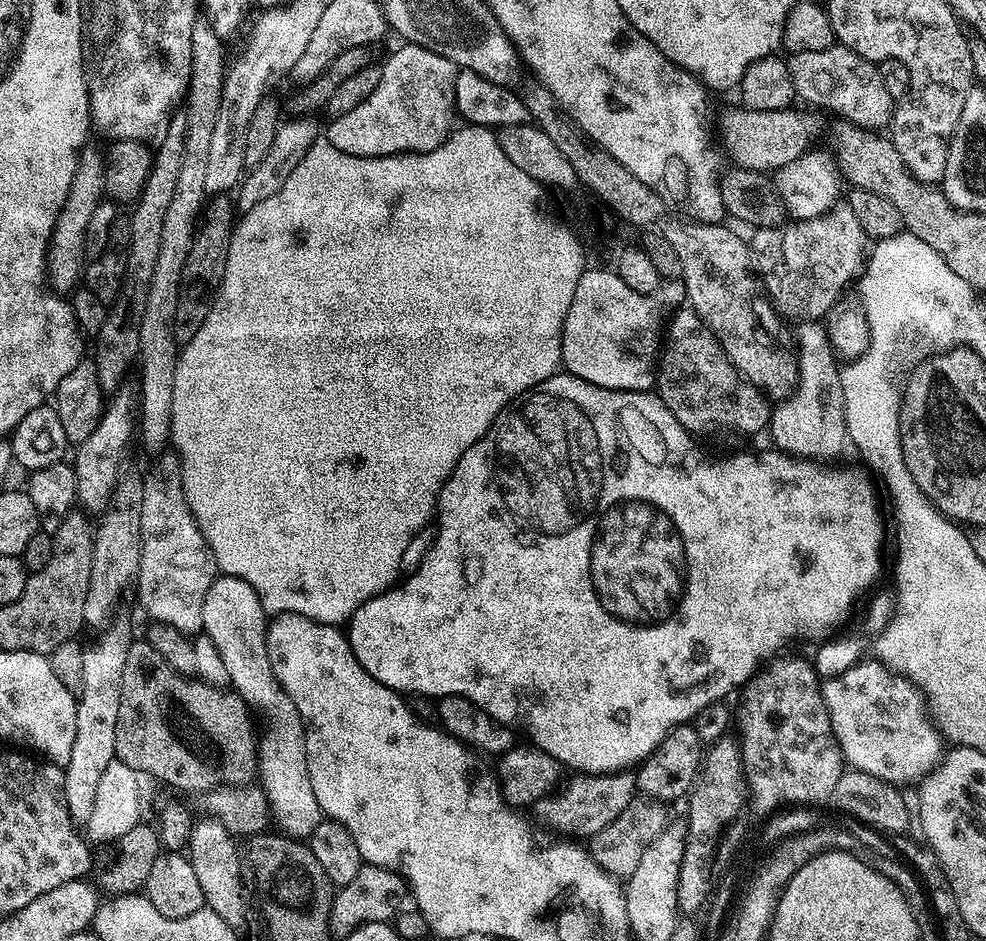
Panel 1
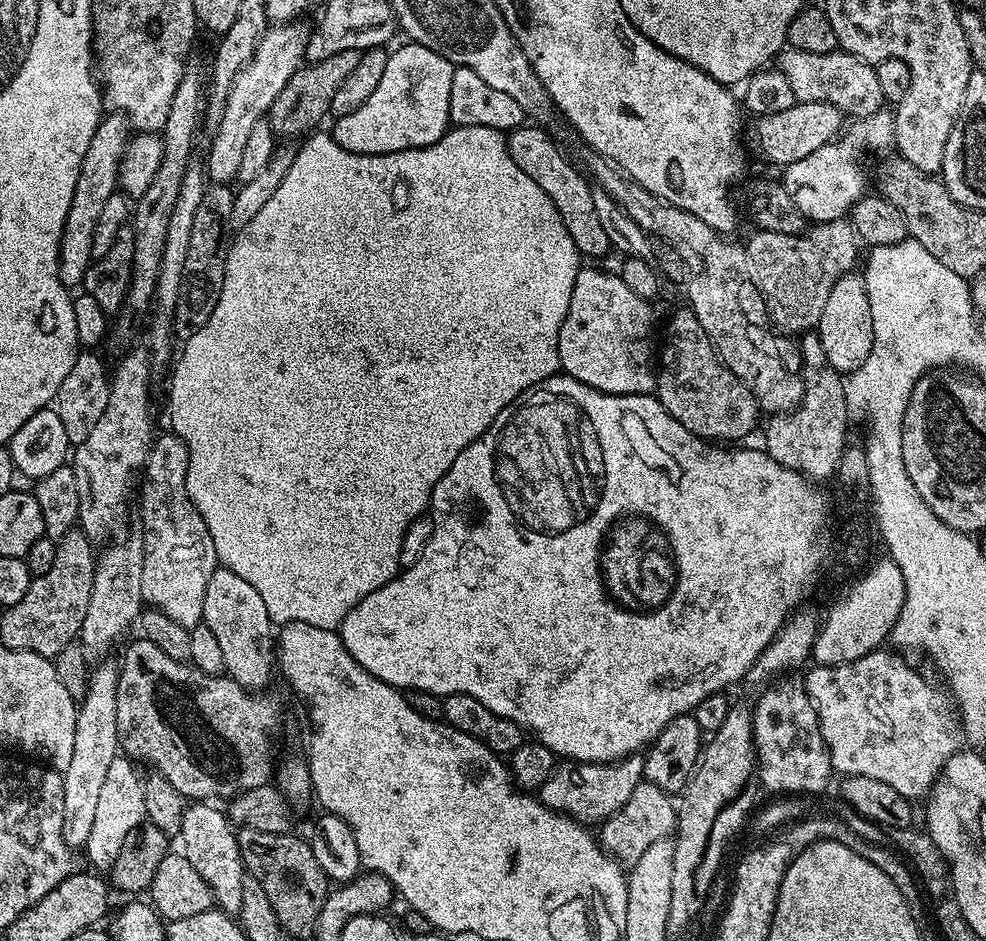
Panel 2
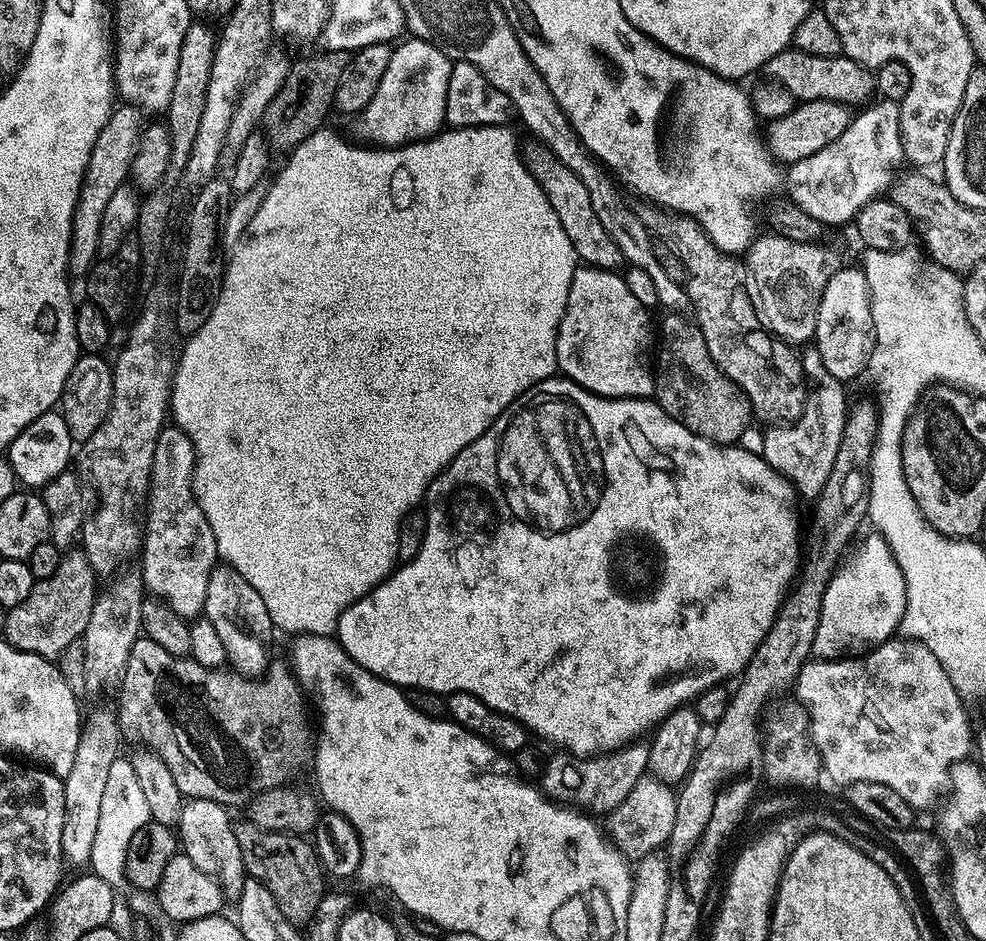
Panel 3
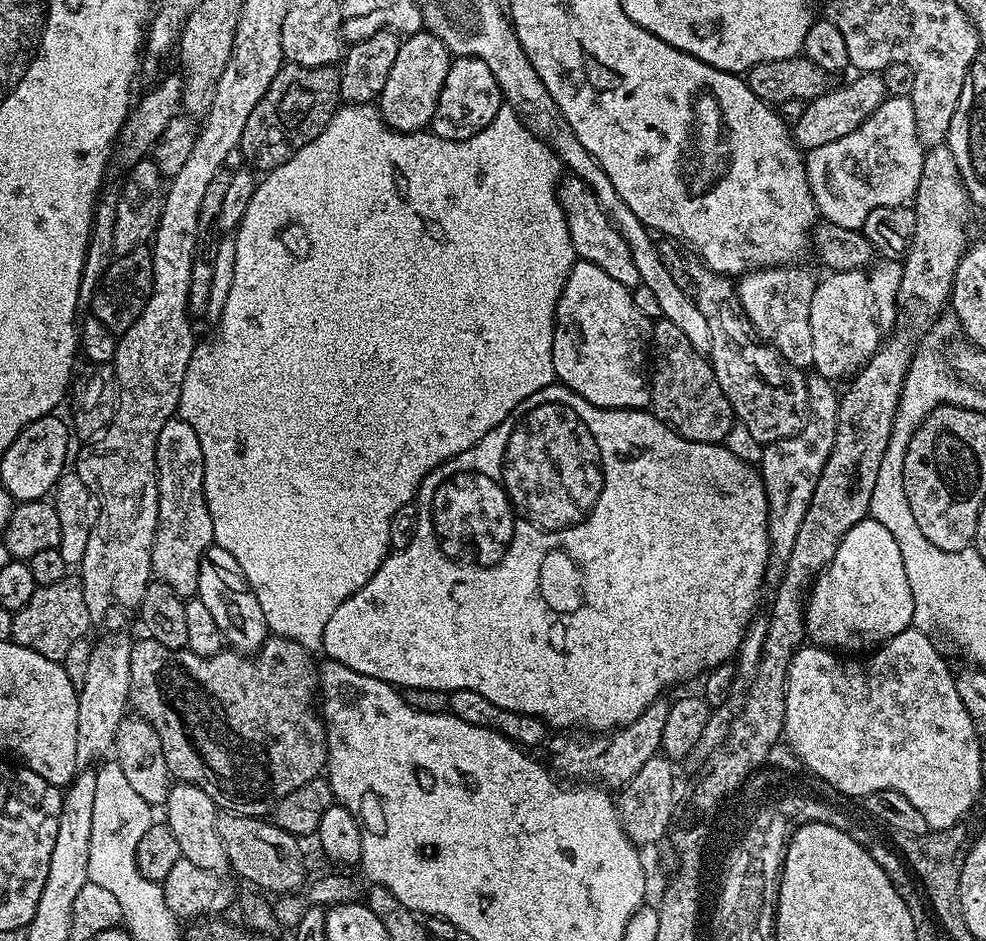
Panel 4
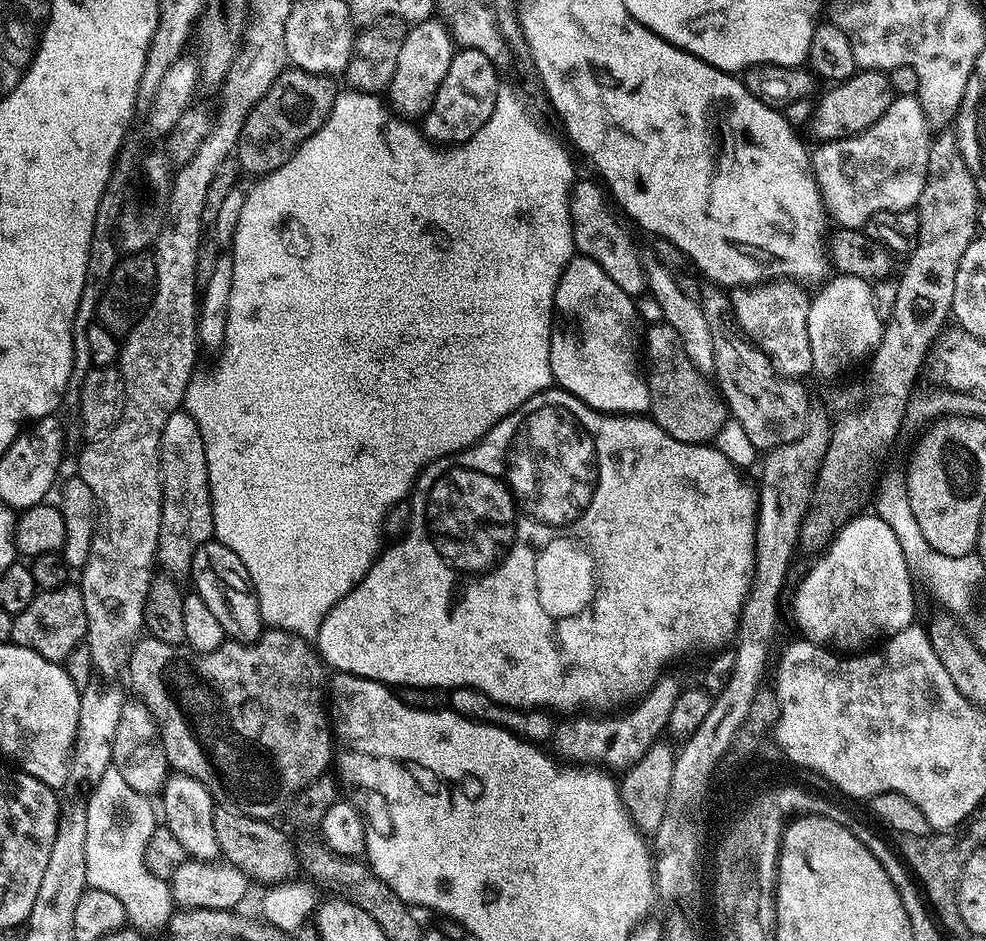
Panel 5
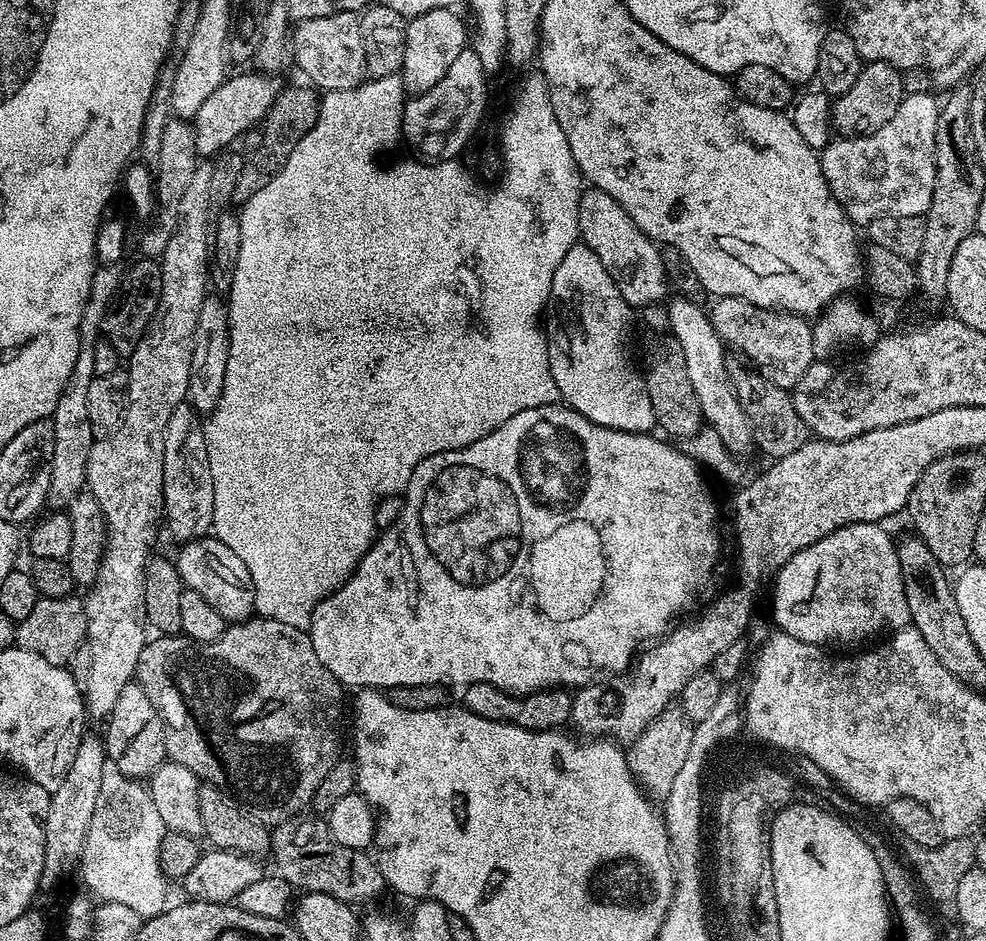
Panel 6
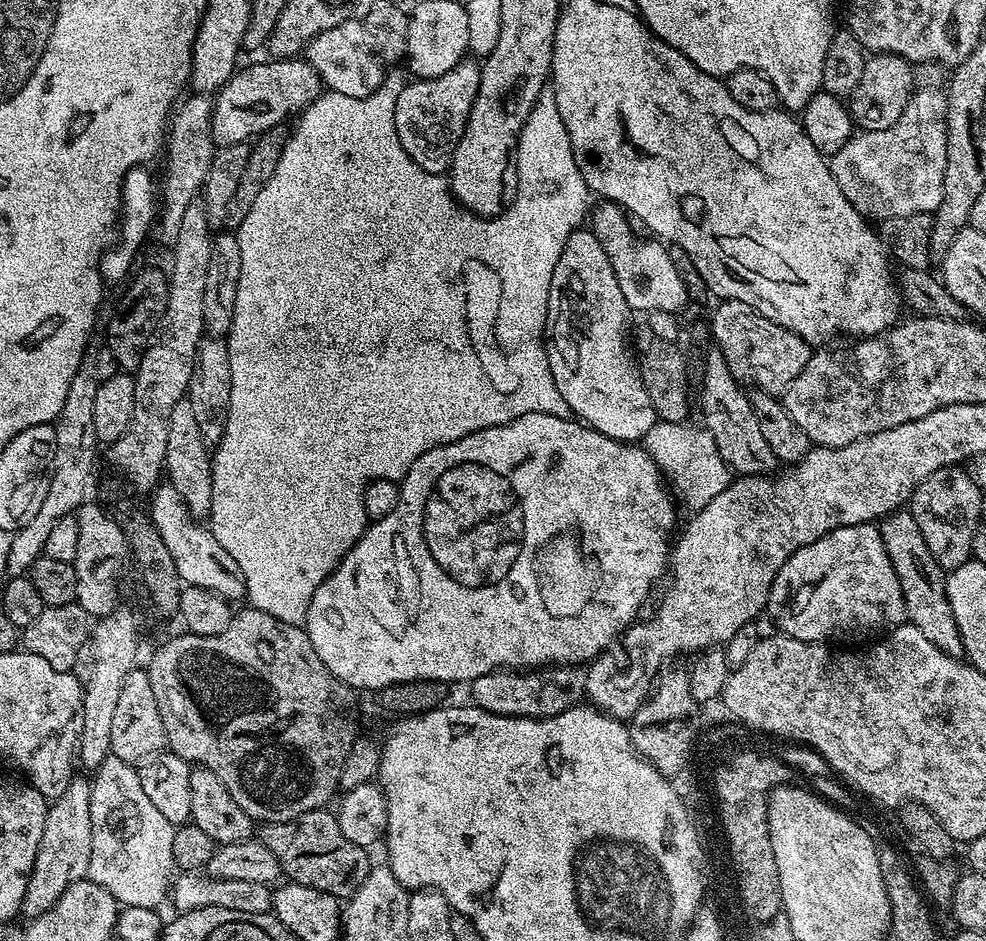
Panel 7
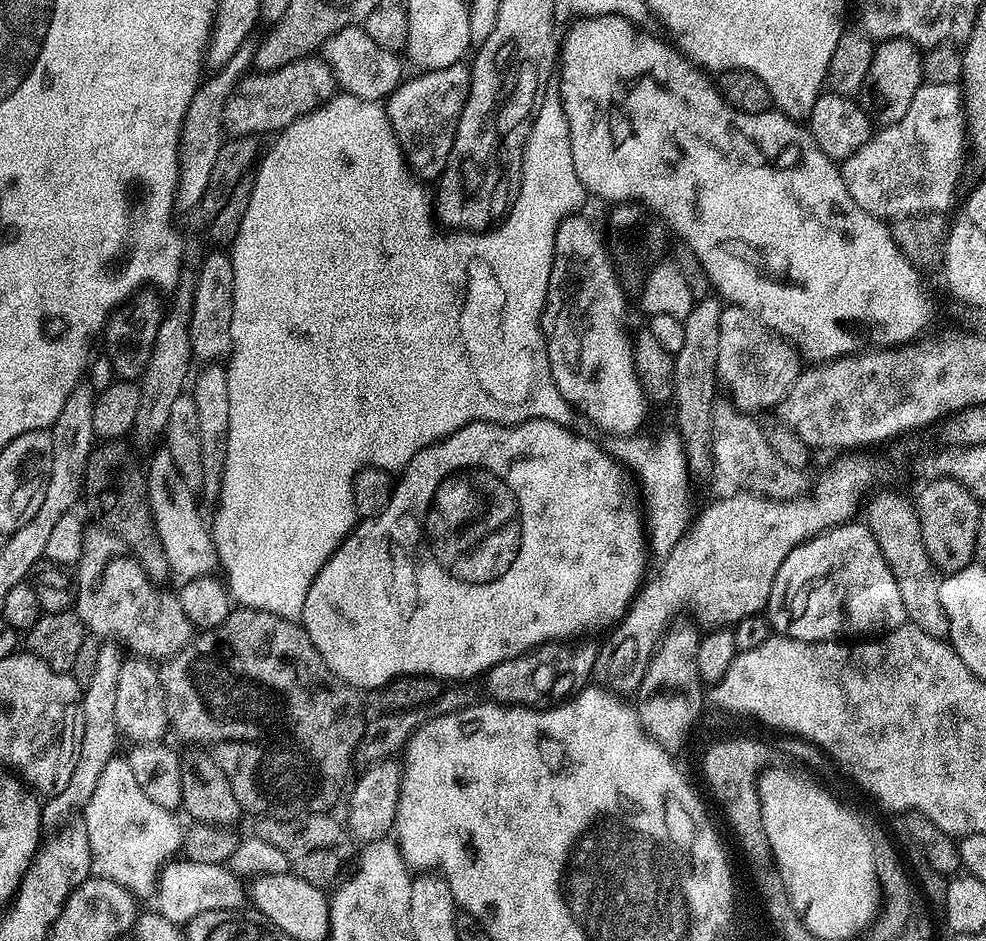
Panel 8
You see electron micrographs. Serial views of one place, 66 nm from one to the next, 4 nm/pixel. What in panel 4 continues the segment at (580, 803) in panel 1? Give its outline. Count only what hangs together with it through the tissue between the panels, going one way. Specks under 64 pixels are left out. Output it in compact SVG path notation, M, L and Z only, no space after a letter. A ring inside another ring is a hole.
M658 698L650 707L642 710L642 714L634 718L634 722L625 724L623 728L613 728L607 732L572 736L576 734L568 730L557 731L546 744L546 749L548 748L549 754L552 755L553 765L551 764L551 767L561 777L577 776L580 779L577 781L580 782L595 782L608 790L622 789L652 756L660 752L662 730L666 726L668 706L667 699Z

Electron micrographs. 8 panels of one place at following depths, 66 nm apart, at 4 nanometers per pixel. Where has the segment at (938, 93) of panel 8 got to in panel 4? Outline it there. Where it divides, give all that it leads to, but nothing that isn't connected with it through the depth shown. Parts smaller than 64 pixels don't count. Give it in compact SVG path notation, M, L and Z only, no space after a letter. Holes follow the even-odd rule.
M887 97L882 106L866 120L854 134L838 138L838 142L826 142L826 146L811 149L804 156L804 169L810 186L810 194L816 203L817 213L825 221L838 226L863 229L870 210L882 206L904 206L921 191L920 179L925 179L924 155L926 149L918 138L918 126L914 122L914 106L909 97Z

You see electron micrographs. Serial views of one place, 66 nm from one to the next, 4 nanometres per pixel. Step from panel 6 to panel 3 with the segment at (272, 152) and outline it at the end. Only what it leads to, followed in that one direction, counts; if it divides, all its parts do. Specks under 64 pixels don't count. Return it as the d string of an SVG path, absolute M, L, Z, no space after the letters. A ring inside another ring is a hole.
M320 50L317 56L300 60L284 76L280 89L264 108L264 133L262 139L273 153L287 154L302 141L310 138L319 128L325 127L328 111L333 111L336 91L350 59L347 52Z

